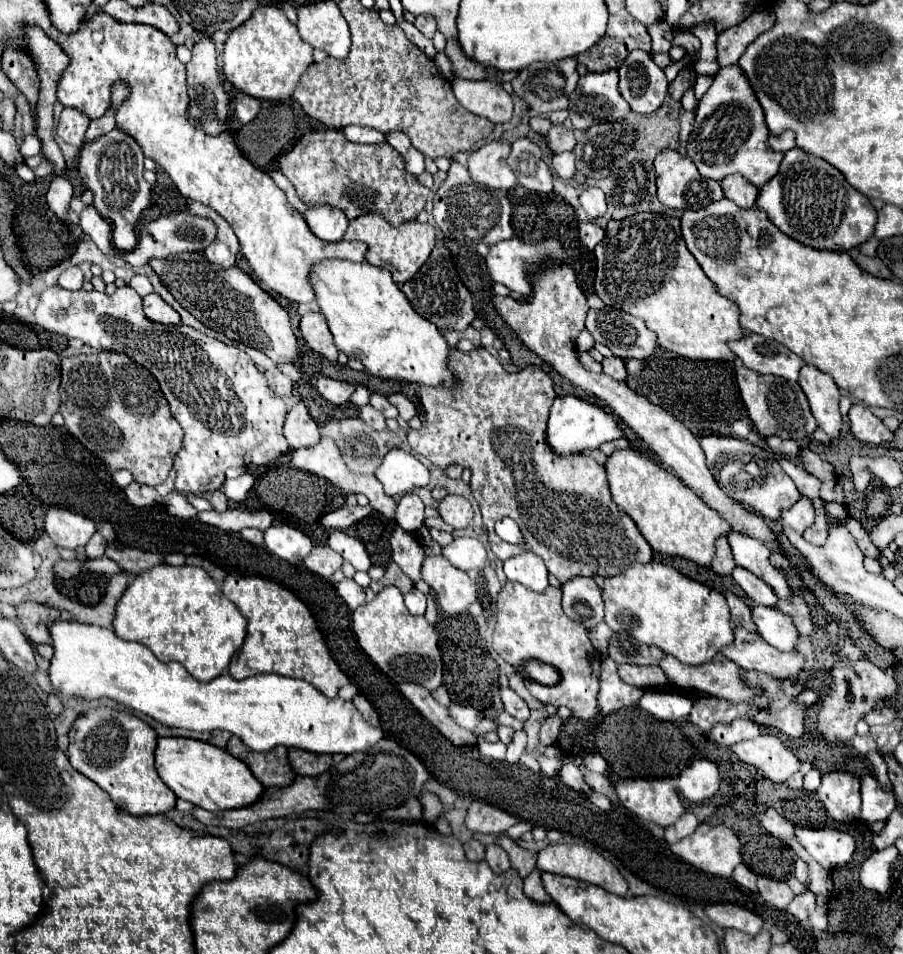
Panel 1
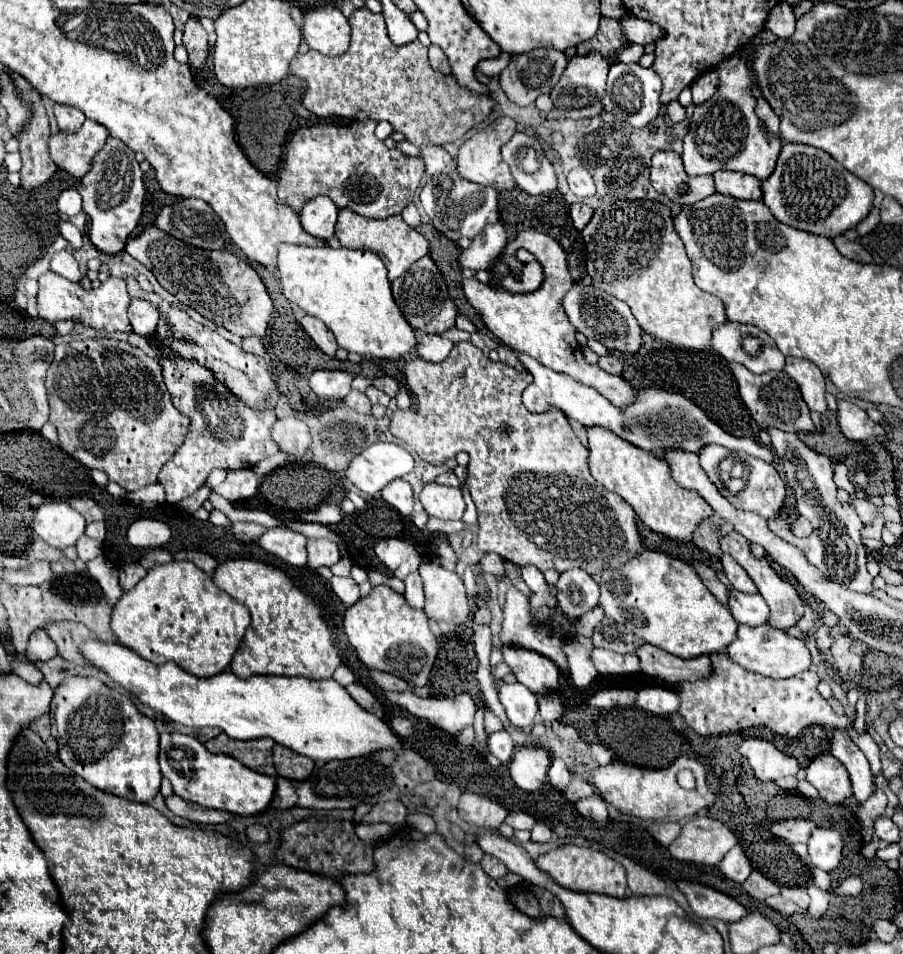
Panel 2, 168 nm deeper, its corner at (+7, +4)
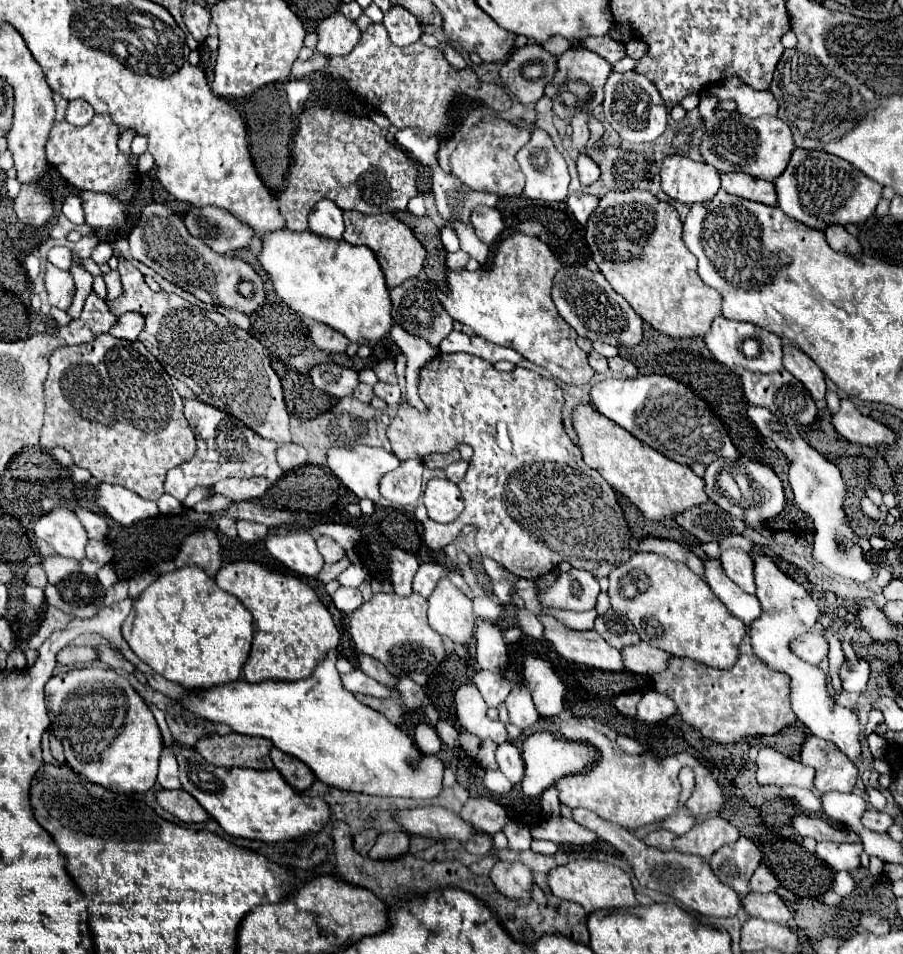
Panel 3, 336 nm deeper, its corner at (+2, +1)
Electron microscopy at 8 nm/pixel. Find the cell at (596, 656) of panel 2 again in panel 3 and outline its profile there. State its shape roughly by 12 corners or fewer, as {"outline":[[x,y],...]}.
{"outline":[[539,617],[545,637],[569,661],[623,671],[623,655],[597,631],[571,631]]}

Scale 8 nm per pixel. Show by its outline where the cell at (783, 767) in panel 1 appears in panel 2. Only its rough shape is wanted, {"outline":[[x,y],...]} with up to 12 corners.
{"outline":[[744,740],[738,750],[758,780],[778,780],[800,770],[796,758],[772,742]]}

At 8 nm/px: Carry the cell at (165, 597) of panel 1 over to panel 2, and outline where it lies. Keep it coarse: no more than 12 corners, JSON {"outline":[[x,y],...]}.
{"outline":[[192,562],[112,610],[122,646],[198,678],[230,666],[248,608]]}

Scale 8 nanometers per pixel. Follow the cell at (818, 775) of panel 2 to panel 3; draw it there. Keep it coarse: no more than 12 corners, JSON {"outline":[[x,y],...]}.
{"outline":[[807,737],[801,761],[821,793],[849,793],[857,767],[835,745]]}

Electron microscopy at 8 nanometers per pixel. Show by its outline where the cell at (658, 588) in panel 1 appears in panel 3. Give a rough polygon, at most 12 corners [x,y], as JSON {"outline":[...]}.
{"outline":[[635,553],[611,607],[641,641],[711,667],[747,627],[685,563]]}

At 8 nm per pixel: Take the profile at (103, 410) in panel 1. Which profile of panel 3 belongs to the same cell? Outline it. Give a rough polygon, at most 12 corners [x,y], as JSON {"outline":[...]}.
{"outline":[[139,341],[59,347],[41,445],[157,501],[195,455]]}

